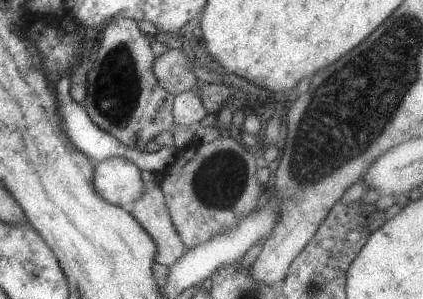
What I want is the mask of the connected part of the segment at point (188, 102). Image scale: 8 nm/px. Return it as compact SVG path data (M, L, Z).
M196 87L179 93L173 99L172 117L174 117L174 130L196 127L198 121L204 118L207 111L202 107Z

